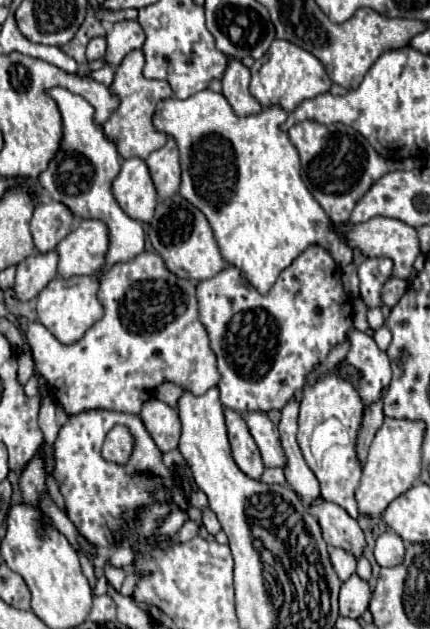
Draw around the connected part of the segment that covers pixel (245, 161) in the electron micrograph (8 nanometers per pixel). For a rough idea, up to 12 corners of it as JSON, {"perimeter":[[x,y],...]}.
{"perimeter":[[157,104],[179,194],[267,294],[311,244],[353,250],[301,180],[285,110]]}

